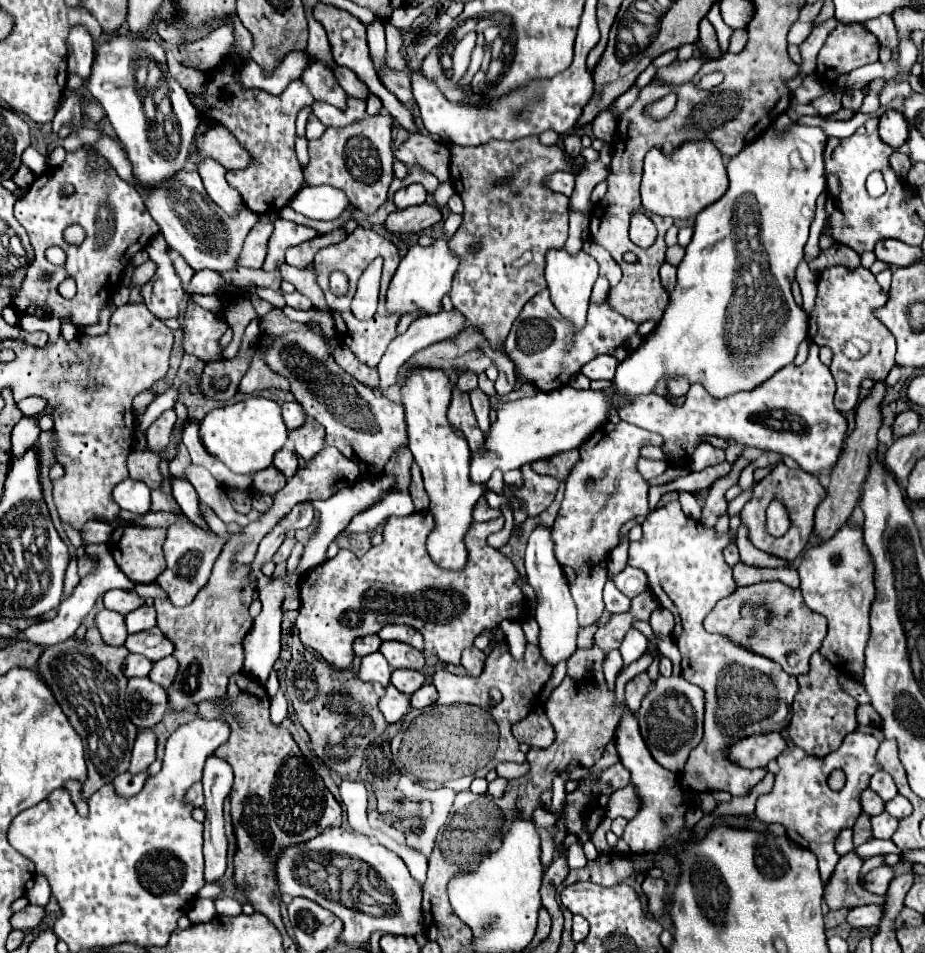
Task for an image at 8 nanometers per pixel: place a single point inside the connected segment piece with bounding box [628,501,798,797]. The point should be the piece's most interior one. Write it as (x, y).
(683, 558)

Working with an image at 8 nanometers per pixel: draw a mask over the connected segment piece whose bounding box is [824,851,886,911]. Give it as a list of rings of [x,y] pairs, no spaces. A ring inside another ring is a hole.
[[[856,851],[846,853],[840,863],[836,865],[836,871],[832,879],[828,881],[826,887],[826,903],[832,911],[842,909],[842,907],[858,907],[858,905],[884,905],[886,897],[868,893],[860,883],[858,883],[858,873],[862,867],[862,857]]]

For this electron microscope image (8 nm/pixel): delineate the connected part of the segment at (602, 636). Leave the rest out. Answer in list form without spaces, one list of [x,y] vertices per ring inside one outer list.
[[[628,611],[628,613],[620,613],[620,615],[612,615],[608,619],[608,623],[604,627],[600,627],[594,635],[596,639],[596,645],[602,649],[602,651],[610,651],[610,649],[620,649],[620,643],[626,635],[626,631],[630,629],[632,621],[636,619],[634,611]]]

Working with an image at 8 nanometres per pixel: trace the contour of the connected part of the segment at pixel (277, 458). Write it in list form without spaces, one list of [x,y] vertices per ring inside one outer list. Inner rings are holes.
[[[280,449],[274,455],[274,467],[278,471],[282,471],[286,479],[290,479],[296,473],[296,469],[298,469],[298,457],[292,451],[288,451],[288,449]]]

